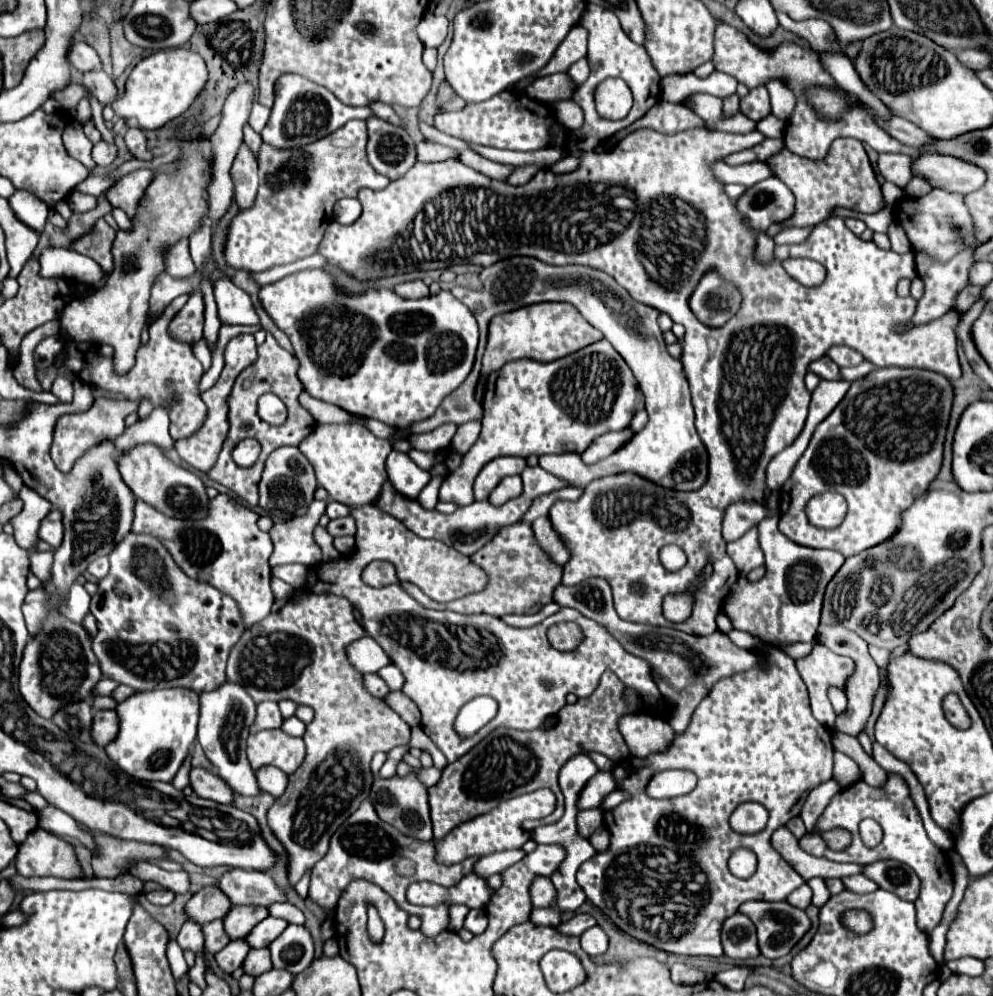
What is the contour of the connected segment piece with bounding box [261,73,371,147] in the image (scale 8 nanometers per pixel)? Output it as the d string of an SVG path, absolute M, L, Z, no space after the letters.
M285 73L275 83L275 105L271 109L269 123L261 131L261 137L263 137L263 141L267 141L269 145L275 145L275 147L303 145L303 143L317 141L333 131L337 131L351 119L367 119L369 115L371 115L369 107L345 105L329 89L309 81L307 77L295 75L295 73Z

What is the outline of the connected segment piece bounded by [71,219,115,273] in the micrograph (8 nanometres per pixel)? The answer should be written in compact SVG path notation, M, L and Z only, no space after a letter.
M99 219L93 231L85 233L83 237L71 243L71 249L81 255L89 255L93 261L99 263L103 273L111 273L113 271L113 257L111 257L113 239L115 239L115 229L111 229L105 223L105 219Z

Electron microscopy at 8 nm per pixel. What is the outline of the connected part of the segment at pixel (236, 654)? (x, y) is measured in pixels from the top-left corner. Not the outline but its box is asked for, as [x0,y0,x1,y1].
[227,593,411,885]

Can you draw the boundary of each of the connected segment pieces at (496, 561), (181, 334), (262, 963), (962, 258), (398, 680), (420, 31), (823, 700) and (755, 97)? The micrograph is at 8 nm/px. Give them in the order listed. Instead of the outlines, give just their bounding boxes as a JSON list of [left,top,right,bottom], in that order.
[[417,523,563,617],[169,293,203,343],[243,949,271,977],[915,249,973,323],[377,665,403,691],[415,13,449,47],[795,643,851,727],[739,87,771,121]]

